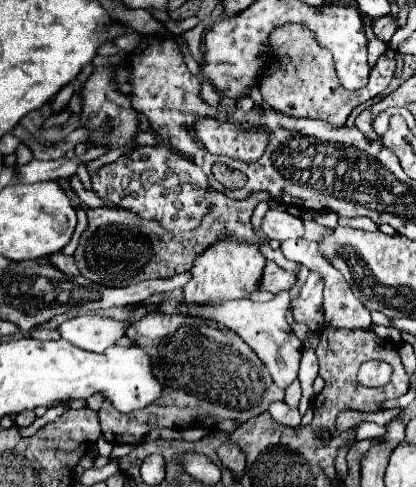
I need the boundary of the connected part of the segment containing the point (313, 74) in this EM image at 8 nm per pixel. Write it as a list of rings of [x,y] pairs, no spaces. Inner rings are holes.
[[[283,25],[271,31],[269,35],[269,63],[263,67],[263,73],[259,77],[259,89],[265,103],[273,109],[279,109],[293,117],[323,119],[329,121],[331,125],[343,127],[351,109],[377,97],[387,89],[389,81],[395,75],[395,69],[397,69],[395,59],[389,59],[383,53],[377,59],[375,67],[371,69],[367,87],[359,91],[347,91],[341,87],[335,75],[331,53],[319,47],[315,33],[305,25]]]

